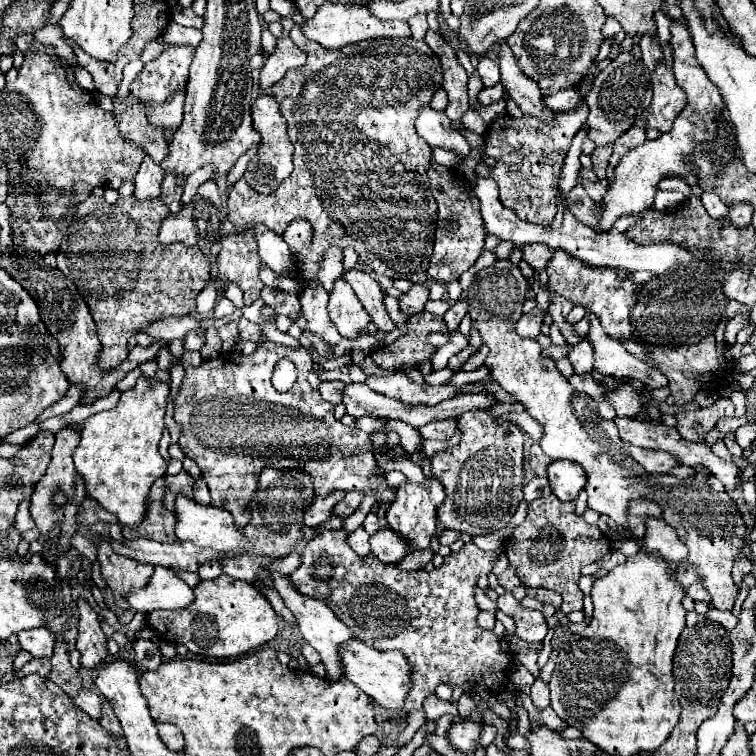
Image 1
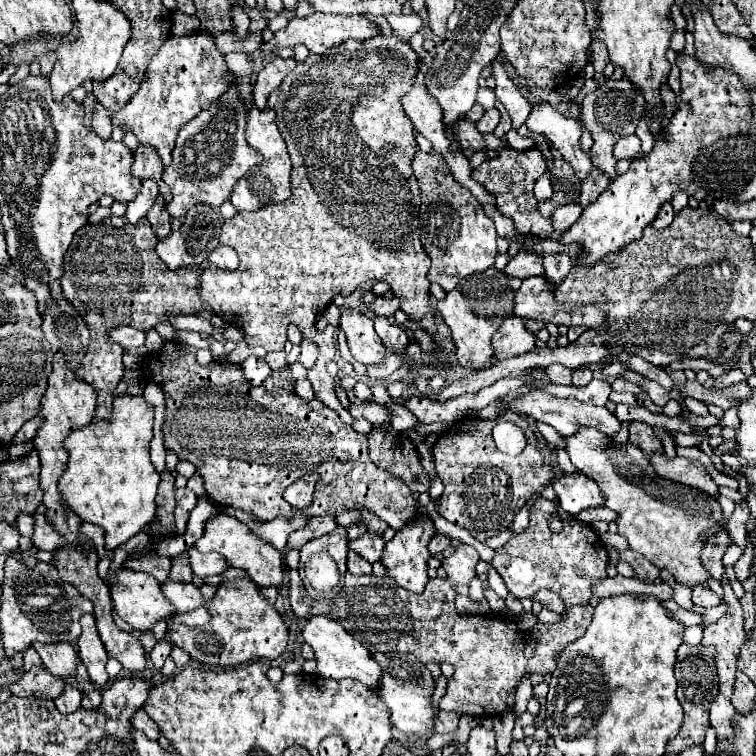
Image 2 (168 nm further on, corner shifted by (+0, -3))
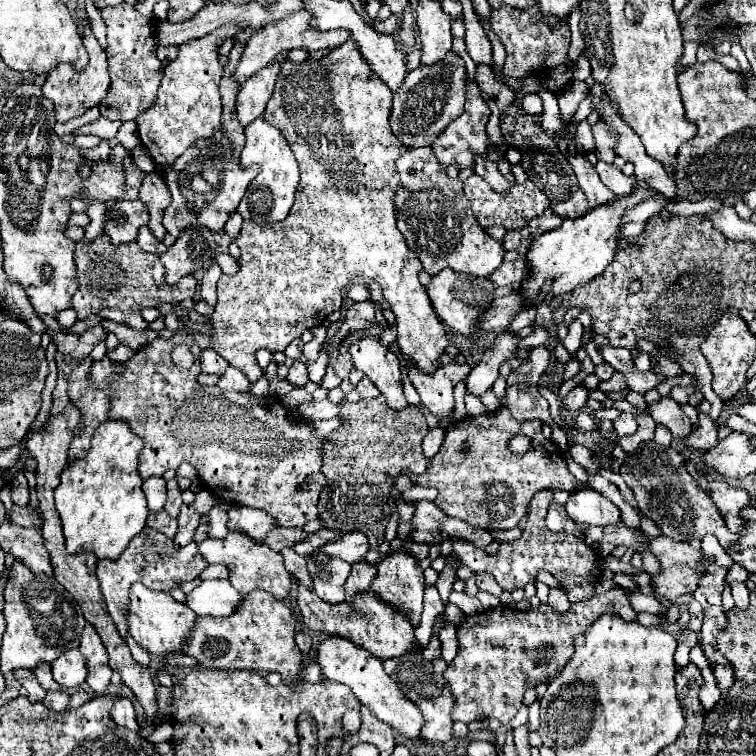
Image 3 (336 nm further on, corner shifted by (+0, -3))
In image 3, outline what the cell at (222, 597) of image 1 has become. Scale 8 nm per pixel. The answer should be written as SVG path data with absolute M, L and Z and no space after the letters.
M252 590L240 604L240 608L226 618L198 618L192 640L186 644L184 654L194 656L200 666L214 670L256 670L256 672L278 672L282 682L296 684L302 670L302 652L294 642L296 620L290 608L272 598L264 590Z

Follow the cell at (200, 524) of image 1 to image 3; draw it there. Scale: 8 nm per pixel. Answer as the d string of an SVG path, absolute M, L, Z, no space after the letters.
M228 532L228 536L224 540L208 538L208 540L204 540L204 542L198 544L198 550L200 550L200 554L204 556L206 562L210 562L210 564L224 564L224 566L230 568L230 582L232 582L232 586L242 596L246 596L248 592L252 592L256 588L266 590L266 592L270 592L270 594L274 594L278 598L286 598L290 594L292 576L284 568L284 562L282 562L280 552L270 550L266 544L254 542L246 534Z

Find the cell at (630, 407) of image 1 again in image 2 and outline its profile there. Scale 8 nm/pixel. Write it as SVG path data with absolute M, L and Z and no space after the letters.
M628 422L628 440L642 448L642 452L648 456L652 450L662 450L660 440L656 438L652 426L644 422Z

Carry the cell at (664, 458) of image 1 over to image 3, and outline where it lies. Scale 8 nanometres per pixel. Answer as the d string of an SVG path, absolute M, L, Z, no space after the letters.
M704 470L704 474L700 474L700 476L710 482L710 486L712 486L712 496L710 498L718 506L722 518L726 520L726 526L732 532L740 532L740 526L744 526L744 522L746 522L740 516L740 512L742 512L742 508L752 506L748 492L740 490L740 488L732 488L726 482L718 482L716 476L708 470Z

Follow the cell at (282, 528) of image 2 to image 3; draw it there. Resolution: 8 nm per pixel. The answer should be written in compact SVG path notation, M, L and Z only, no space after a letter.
M230 506L228 510L228 530L240 530L254 540L266 538L268 530L274 530L276 524L268 518L266 512L246 506Z

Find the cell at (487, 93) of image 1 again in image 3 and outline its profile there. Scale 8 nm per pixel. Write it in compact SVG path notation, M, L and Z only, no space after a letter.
M467 80L467 99L465 106L474 106L474 110L464 110L454 122L448 124L448 128L436 138L432 144L432 150L442 166L458 164L458 168L472 168L474 166L474 154L486 154L488 152L488 138L486 138L486 124L490 110L484 102L478 86L470 80Z

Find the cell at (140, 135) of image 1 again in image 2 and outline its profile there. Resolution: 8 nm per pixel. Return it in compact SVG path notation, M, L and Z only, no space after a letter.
M140 144L136 150L134 150L134 164L132 164L132 174L136 178L152 178L158 182L158 188L160 188L160 194L164 196L164 202L168 204L170 202L170 190L168 186L162 182L162 170L164 170L164 164L160 162L160 156L156 154L156 150L152 150L152 146L144 146Z

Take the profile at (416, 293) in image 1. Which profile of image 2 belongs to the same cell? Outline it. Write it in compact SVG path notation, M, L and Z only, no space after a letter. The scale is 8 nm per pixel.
M394 296L392 300L386 300L386 298L378 298L376 302L368 304L368 308L370 308L370 312L374 312L374 314L378 314L378 316L386 316L386 318L392 318L392 316L394 316L394 312L400 308L400 300L398 300L398 296Z

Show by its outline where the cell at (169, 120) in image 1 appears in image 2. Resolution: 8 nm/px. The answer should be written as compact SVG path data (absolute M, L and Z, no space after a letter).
M208 32L170 36L148 64L140 90L120 112L116 112L116 124L122 126L126 122L140 142L158 150L164 166L168 166L178 130L200 110L208 108L222 92L226 92L226 88L228 67L224 55L216 50L214 38Z

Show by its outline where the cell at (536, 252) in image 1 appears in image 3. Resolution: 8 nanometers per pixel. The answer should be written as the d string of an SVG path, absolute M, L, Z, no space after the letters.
M520 256L514 262L502 262L500 268L494 274L490 274L490 280L494 286L510 286L510 284L520 284L528 280L526 258Z

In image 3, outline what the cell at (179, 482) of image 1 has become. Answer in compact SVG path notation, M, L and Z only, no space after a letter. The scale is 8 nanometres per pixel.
M184 504L182 510L180 510L180 516L178 516L178 534L174 536L174 546L176 546L176 550L180 550L182 546L186 546L188 542L194 540L198 522L200 522L200 516L196 514L194 504L190 504L190 506Z

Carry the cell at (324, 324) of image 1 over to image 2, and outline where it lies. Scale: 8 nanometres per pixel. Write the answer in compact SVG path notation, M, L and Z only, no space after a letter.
M302 338L302 352L298 356L298 362L302 362L306 368L312 368L316 358L318 358L318 352L320 352L320 348L318 348L316 342L312 342L308 338Z

